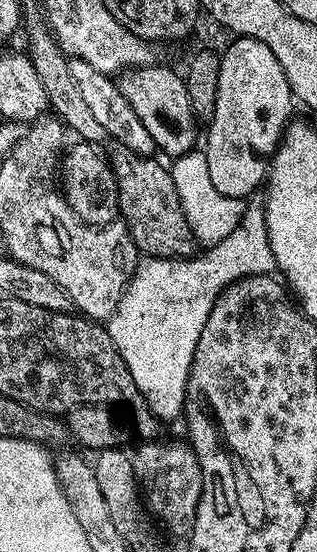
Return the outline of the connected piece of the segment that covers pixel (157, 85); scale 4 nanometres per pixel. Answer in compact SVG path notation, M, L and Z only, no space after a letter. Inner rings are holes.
M141 65L136 69L129 69L120 76L120 98L126 103L133 103L137 107L137 115L145 119L145 127L157 135L154 148L158 152L166 151L169 157L182 157L194 150L197 139L197 124L199 119L193 112L192 101L188 97L185 80L176 75L169 67L149 67Z

